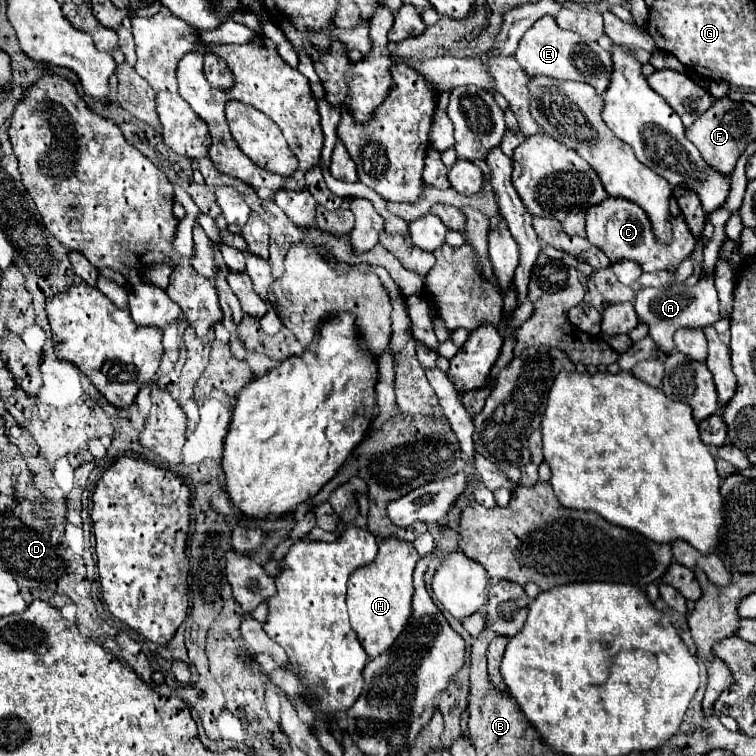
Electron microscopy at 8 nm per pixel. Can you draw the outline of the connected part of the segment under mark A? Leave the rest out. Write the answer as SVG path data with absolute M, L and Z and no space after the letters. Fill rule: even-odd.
M708 275L700 279L696 285L670 285L670 287L644 287L636 293L634 307L638 313L638 319L642 323L648 323L650 337L656 341L656 345L666 353L674 353L672 335L676 329L682 327L702 327L702 325L714 325L720 319L720 299L714 285L714 275Z

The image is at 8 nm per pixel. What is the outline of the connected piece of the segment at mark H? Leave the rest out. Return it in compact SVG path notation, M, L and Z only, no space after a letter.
M388 537L380 541L378 555L372 563L358 567L348 581L348 613L352 629L358 633L358 639L368 653L368 657L380 655L384 649L392 647L396 637L402 633L408 617L412 613L412 573L420 555L412 543Z

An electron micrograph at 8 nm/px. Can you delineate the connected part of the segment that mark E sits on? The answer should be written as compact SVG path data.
M544 15L540 17L532 29L526 31L526 35L520 39L516 49L516 61L526 69L530 77L546 75L556 79L570 79L570 81L584 81L592 85L600 95L606 93L610 77L612 77L612 55L610 51L602 49L596 41L588 41L572 31L560 29L558 23Z

